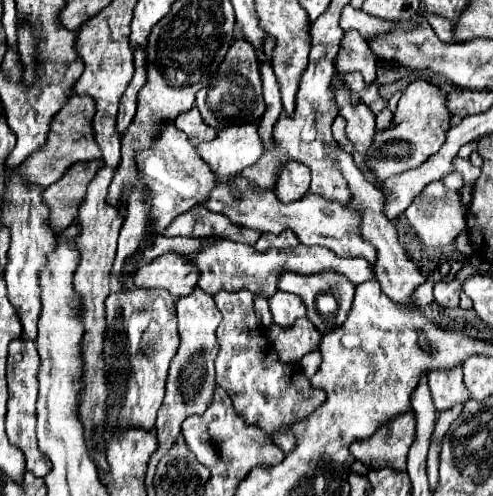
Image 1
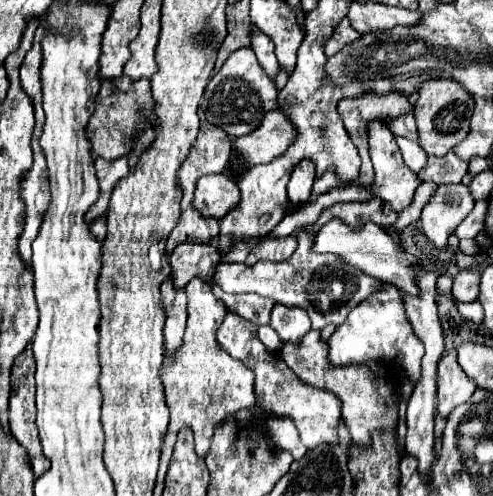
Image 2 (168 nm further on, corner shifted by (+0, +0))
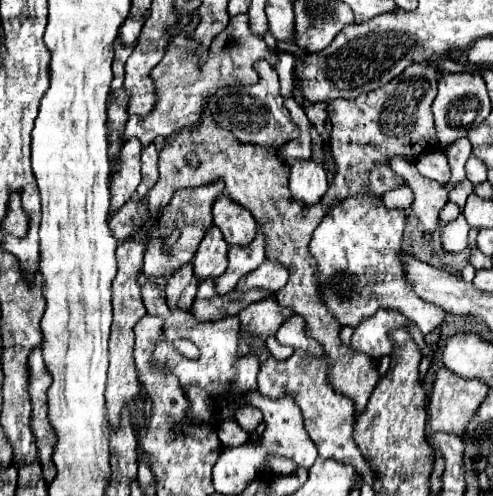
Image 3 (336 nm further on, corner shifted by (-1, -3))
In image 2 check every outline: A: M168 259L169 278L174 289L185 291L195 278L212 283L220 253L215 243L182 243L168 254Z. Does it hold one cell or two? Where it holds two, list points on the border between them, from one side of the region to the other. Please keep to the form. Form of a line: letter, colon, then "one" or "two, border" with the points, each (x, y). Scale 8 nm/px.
A: one

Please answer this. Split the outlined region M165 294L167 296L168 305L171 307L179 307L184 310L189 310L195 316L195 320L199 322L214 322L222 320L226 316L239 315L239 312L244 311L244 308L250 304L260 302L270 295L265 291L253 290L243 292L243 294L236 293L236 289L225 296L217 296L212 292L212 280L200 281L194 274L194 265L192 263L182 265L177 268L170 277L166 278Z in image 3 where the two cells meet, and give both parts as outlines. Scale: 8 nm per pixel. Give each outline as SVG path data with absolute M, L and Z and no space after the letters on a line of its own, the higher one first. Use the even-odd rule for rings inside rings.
M192 263L177 268L170 277L166 278L165 294L168 305L189 310L194 301L200 279L194 274Z
M204 280L199 283L194 301L189 305L189 311L199 322L214 322L222 320L226 316L239 315L250 304L260 302L270 295L265 291L253 290L236 293L236 289L225 296L217 296L212 292L212 280Z

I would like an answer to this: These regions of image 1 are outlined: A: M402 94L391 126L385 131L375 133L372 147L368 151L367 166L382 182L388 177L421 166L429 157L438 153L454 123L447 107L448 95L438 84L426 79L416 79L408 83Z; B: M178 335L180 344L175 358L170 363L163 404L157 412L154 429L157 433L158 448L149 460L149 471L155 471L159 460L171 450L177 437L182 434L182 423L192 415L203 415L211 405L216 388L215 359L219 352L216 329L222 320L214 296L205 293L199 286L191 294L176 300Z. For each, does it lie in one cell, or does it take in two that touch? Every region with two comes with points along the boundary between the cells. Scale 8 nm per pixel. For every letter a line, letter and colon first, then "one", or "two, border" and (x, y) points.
A: one
B: one

